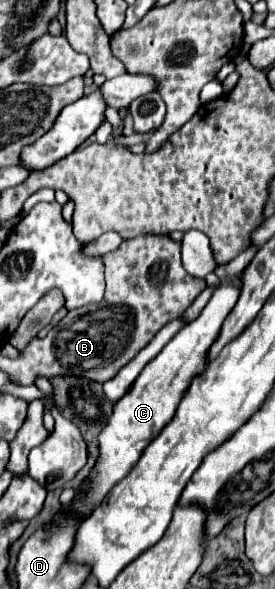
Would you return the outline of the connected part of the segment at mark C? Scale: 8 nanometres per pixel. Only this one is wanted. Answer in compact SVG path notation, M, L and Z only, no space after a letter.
M219 284L213 290L213 296L207 302L207 306L203 308L203 312L173 336L173 340L161 350L161 354L157 354L157 358L143 368L143 372L139 374L139 378L135 380L131 390L115 404L113 416L109 418L103 432L99 434L99 460L97 460L95 468L91 470L89 478L83 480L85 486L87 486L87 482L93 482L93 486L89 486L89 494L87 494L87 498L91 502L95 502L95 504L101 502L107 496L107 492L121 478L125 478L125 474L135 466L135 462L143 454L145 446L173 418L173 414L183 398L183 392L191 386L191 380L205 370L207 352L209 352L211 344L217 340L223 320L229 316L229 312L237 304L239 294L241 292L237 286Z

